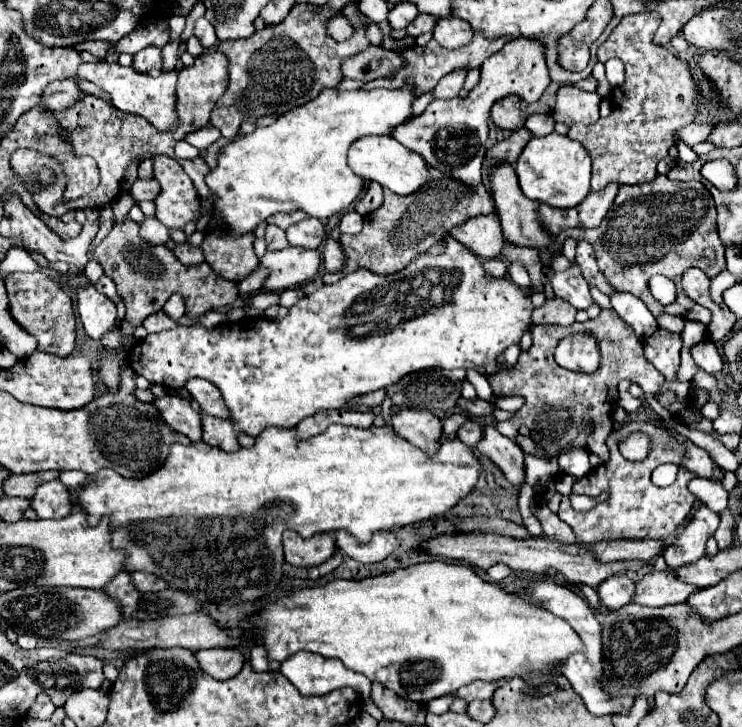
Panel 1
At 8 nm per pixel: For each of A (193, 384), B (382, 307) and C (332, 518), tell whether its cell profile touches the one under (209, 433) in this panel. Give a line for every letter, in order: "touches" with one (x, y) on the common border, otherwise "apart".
A: touches (215, 416)
B: touches (233, 425)
C: touches (218, 447)

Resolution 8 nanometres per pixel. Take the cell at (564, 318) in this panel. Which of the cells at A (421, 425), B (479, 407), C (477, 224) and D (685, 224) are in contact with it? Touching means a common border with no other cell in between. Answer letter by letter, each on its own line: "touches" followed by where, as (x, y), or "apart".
A: apart
B: apart
C: apart
D: apart

